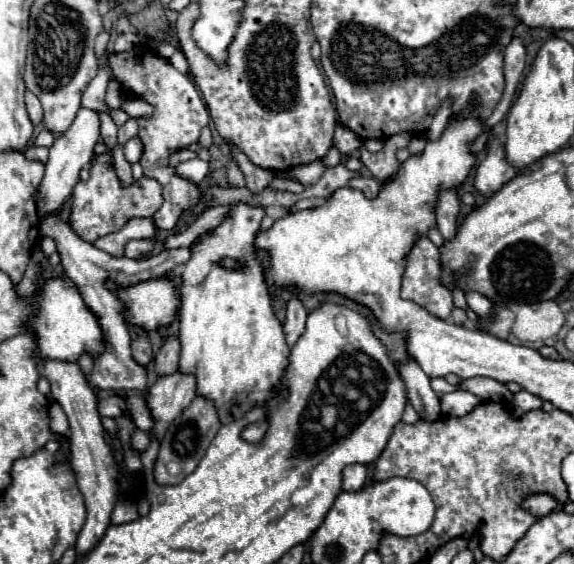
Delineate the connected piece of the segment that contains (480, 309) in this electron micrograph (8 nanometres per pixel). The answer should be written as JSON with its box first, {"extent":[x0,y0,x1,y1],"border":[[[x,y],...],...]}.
{"extent":[466,291,494,317],"border":[[[466,291],[466,303],[478,317],[490,317],[492,315],[494,303],[476,291]]]}

